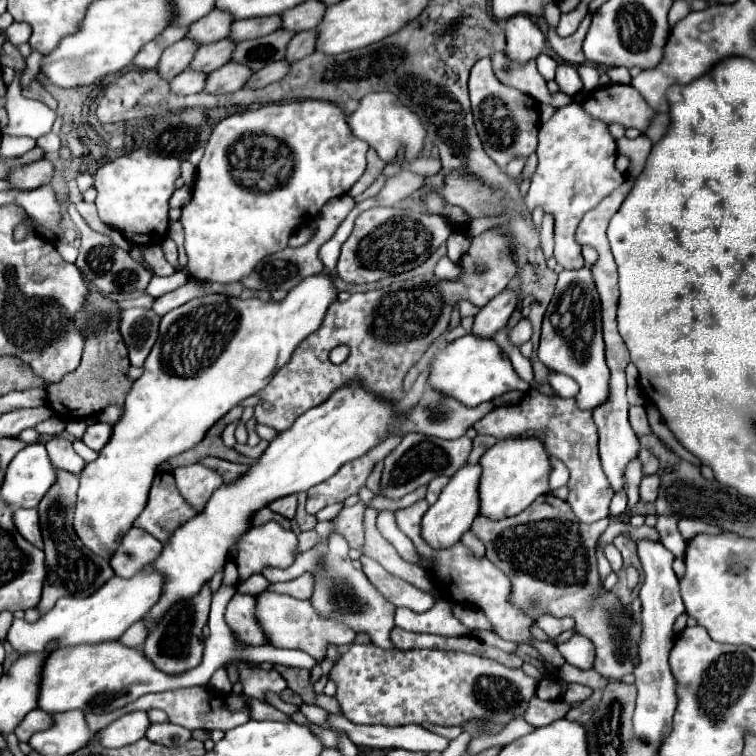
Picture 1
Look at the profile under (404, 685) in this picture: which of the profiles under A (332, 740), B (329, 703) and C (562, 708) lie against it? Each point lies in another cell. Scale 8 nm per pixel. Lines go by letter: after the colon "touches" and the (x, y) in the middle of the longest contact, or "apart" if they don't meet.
A: apart
B: touches (338, 704)
C: touches (527, 706)

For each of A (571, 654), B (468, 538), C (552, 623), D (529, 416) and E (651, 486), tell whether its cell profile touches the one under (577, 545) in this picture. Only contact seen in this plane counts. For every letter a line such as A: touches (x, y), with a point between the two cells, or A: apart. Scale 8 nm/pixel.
A: touches (593, 646)
B: touches (480, 539)
C: touches (558, 617)
D: touches (573, 512)
E: apart

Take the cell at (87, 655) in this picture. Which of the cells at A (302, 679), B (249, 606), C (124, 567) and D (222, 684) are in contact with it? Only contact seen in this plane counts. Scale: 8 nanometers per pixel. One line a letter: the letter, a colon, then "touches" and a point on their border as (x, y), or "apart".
A: touches (293, 666)
B: touches (225, 611)
C: apart
D: touches (212, 674)

